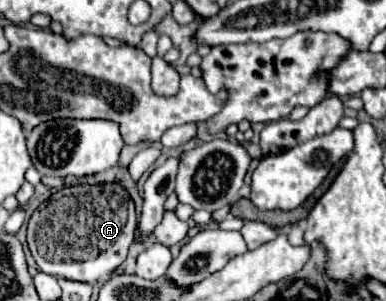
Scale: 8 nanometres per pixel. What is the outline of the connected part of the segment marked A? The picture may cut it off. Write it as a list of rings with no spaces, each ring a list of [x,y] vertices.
[[[119,182],[77,184],[57,190],[33,212],[27,224],[27,244],[41,272],[95,284],[127,258],[135,226],[135,202]]]

